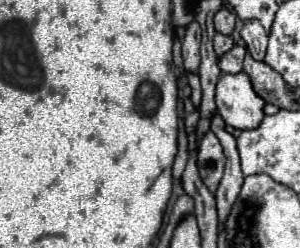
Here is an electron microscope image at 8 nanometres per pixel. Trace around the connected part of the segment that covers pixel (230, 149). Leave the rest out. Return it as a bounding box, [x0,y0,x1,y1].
[210,115,242,231]

